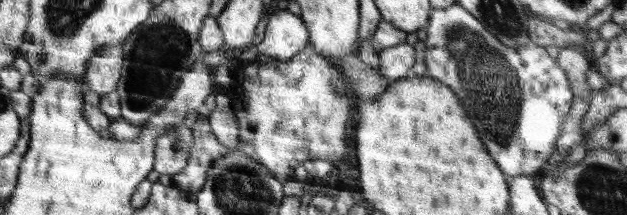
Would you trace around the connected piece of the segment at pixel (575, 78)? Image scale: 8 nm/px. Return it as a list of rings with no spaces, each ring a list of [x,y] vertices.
[[[572,46],[559,47],[558,63],[568,72],[569,82],[573,85],[574,97],[582,97],[590,102],[592,88],[586,82],[586,71],[590,69],[587,58]]]

